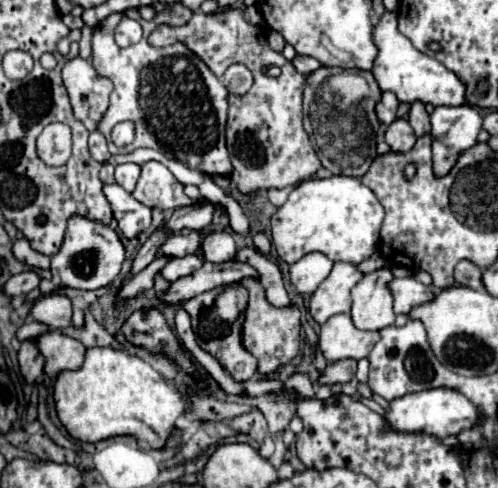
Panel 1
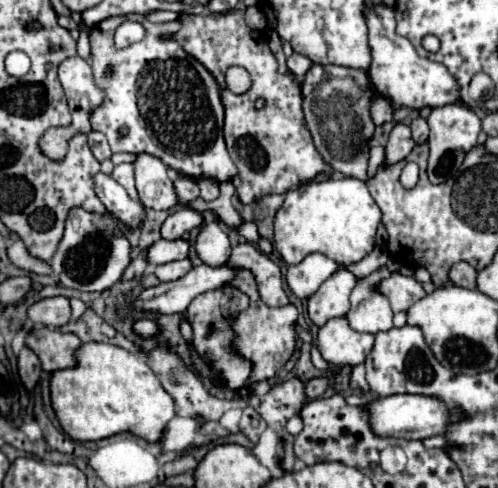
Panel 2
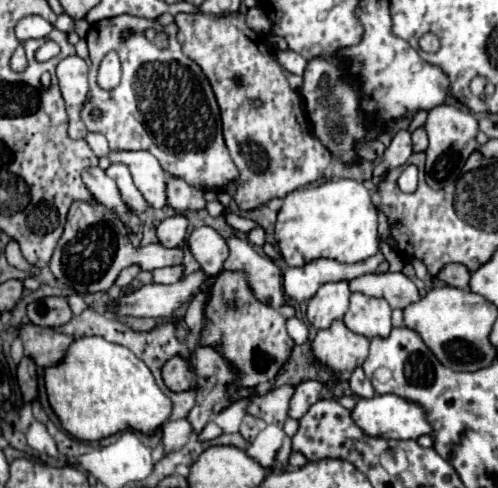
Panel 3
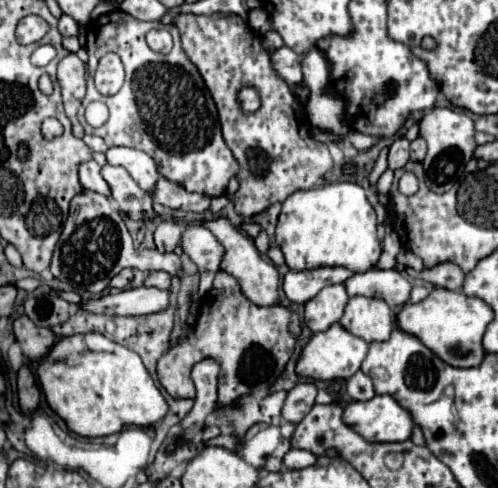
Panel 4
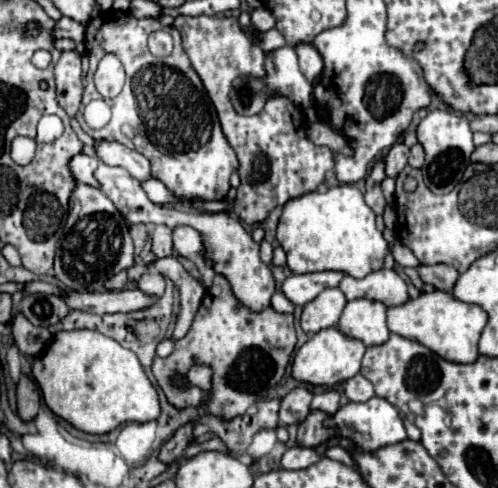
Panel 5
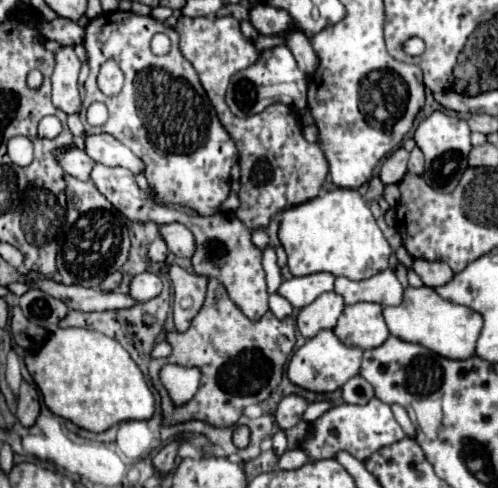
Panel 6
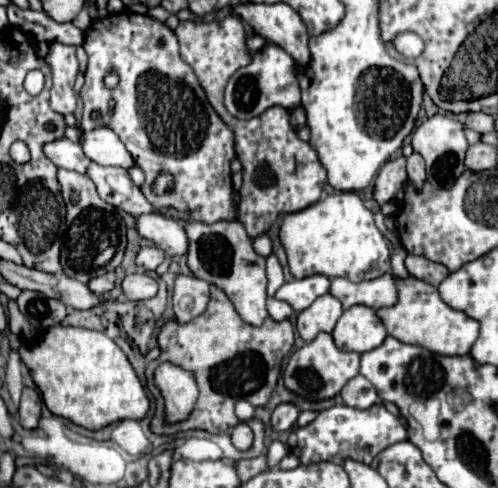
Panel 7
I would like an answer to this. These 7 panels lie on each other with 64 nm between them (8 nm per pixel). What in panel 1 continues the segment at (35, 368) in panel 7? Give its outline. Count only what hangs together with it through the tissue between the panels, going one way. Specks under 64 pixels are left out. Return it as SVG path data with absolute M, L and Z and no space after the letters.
M88 348L86 360L80 370L76 372L62 372L54 386L54 400L58 418L64 424L64 428L70 432L72 438L82 442L100 442L112 436L134 436L146 440L154 450L164 448L168 442L174 422L184 414L186 400L184 394L170 382L166 382L150 364L146 364L142 358L132 356L124 350L112 350L112 348Z

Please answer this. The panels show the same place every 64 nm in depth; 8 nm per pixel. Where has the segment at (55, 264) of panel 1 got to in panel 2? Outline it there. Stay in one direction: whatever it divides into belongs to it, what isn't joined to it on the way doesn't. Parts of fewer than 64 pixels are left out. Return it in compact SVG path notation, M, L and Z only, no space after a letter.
M74 208L68 214L64 238L50 260L52 274L60 280L60 284L84 292L102 292L122 276L128 264L130 264L130 244L116 226L112 216L92 214L82 208Z

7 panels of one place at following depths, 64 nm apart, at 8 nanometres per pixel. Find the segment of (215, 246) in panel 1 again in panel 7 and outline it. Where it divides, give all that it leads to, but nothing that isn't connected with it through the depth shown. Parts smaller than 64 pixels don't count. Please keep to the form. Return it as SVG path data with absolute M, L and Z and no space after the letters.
M144 214L136 218L136 226L140 236L152 240L166 254L182 256L188 252L188 236L176 220L158 214Z

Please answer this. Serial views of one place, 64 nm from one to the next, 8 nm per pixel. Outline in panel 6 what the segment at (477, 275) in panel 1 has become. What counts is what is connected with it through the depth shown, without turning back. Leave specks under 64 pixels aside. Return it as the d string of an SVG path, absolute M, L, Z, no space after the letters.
M414 260L412 270L422 278L422 282L430 288L438 288L448 284L454 278L454 272L444 262L428 262L428 260Z

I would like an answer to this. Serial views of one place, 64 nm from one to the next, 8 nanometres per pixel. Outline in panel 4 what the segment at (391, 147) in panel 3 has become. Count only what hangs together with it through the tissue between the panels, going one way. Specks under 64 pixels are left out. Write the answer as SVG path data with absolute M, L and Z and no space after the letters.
M404 136L396 138L392 142L392 146L390 146L390 152L388 152L388 168L390 170L398 170L408 160L410 160L410 142Z

